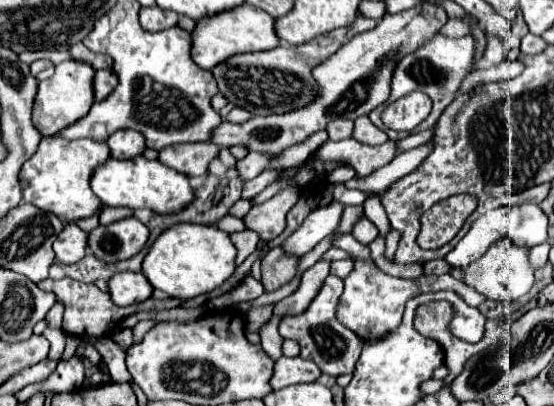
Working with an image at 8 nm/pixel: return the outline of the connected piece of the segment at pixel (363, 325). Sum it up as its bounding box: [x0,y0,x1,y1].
[334,235,484,341]

